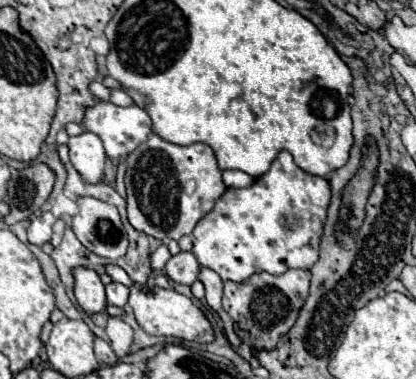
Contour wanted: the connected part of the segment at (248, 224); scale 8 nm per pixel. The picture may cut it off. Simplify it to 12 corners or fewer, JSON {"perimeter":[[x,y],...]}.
{"perimeter":[[281,150],[197,222],[223,282],[309,270],[329,182]]}

